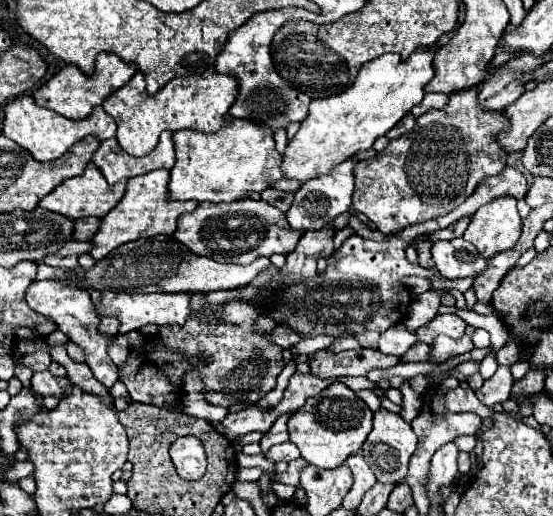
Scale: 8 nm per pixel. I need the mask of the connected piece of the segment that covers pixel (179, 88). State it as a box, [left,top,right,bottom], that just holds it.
[103,66,239,156]

